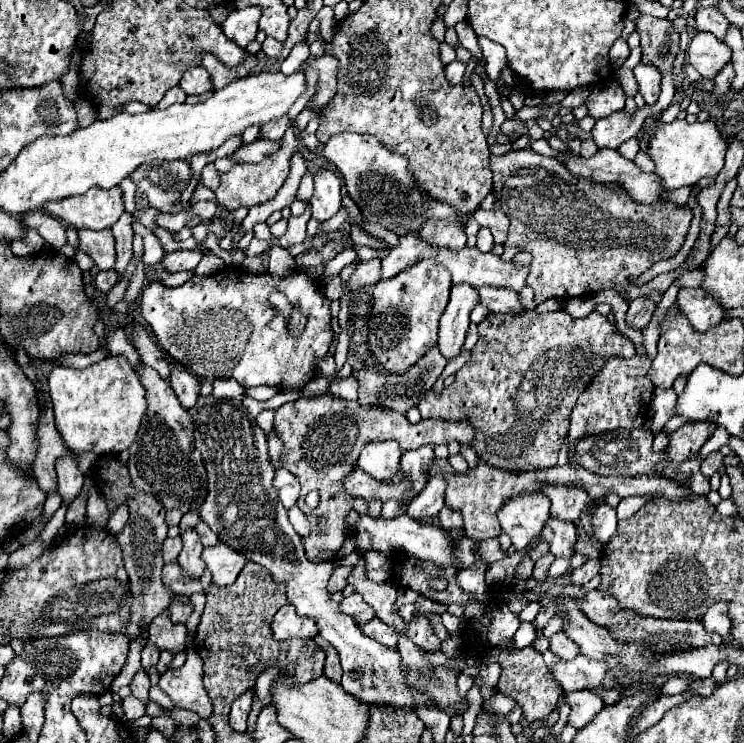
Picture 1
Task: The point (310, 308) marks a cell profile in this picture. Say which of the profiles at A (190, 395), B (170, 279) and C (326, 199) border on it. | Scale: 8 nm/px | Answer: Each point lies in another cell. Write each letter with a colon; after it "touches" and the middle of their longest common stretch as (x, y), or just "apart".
A: touches (187, 368)
B: touches (175, 286)
C: apart

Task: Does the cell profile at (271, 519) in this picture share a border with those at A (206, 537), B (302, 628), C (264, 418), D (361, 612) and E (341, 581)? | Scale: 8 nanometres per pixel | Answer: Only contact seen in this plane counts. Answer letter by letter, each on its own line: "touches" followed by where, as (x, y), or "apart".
A: touches (211, 529)
B: touches (305, 616)
C: touches (259, 427)
D: touches (347, 613)
E: touches (329, 579)

